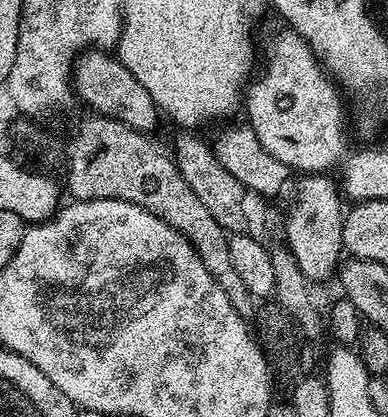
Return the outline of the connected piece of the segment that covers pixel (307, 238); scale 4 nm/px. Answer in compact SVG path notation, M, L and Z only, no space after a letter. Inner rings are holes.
M309 173L302 179L305 180L297 187L297 200L294 201L289 216L284 216L283 234L299 269L303 269L303 273L311 281L321 281L321 263L335 263L333 246L336 248L339 243L342 196L339 194L338 184L334 180L332 183L328 174Z

